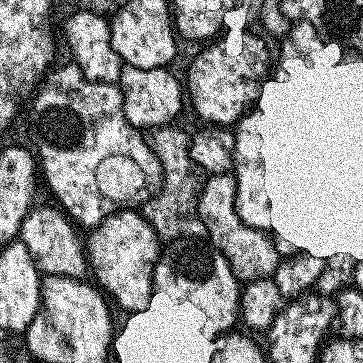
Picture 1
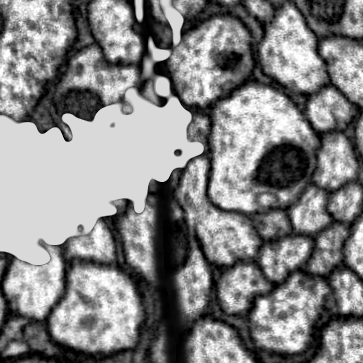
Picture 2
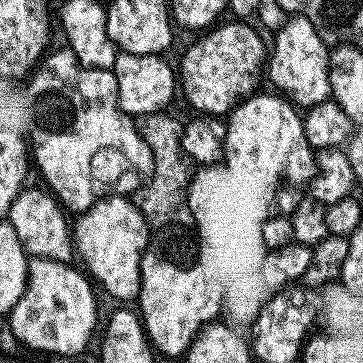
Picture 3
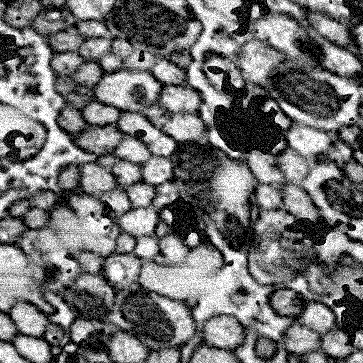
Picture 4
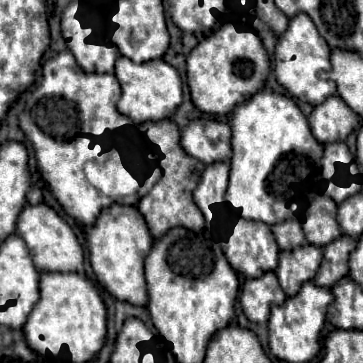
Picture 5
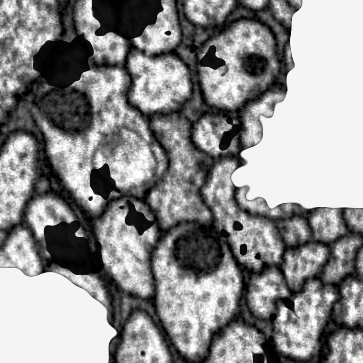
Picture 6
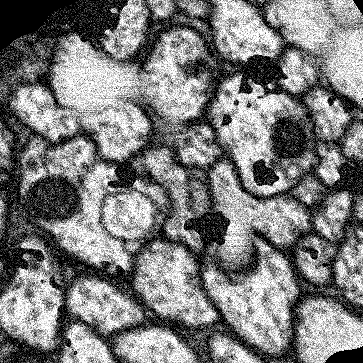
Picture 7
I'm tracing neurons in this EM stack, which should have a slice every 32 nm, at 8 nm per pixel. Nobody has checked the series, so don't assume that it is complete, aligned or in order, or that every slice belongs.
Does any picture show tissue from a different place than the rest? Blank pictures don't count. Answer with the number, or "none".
4

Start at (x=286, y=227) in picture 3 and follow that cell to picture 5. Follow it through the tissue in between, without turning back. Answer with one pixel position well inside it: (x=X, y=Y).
(x=289, y=234)

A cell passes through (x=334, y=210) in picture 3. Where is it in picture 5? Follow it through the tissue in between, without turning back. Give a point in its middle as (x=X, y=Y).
(x=354, y=217)

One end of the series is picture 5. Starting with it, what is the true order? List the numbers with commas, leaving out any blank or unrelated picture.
5, 6, 2, 7, 1, 3

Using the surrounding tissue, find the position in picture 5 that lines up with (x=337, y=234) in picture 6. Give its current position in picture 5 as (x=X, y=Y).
(x=330, y=235)

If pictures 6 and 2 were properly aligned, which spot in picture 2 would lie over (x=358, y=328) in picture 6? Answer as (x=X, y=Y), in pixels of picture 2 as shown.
(x=354, y=320)

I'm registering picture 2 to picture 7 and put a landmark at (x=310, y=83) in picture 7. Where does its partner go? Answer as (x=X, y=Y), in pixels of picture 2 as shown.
(x=337, y=125)

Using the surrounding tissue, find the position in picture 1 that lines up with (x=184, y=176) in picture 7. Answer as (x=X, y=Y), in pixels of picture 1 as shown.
(x=186, y=171)

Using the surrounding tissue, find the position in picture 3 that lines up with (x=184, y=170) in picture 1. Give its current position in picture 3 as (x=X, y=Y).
(x=175, y=160)

